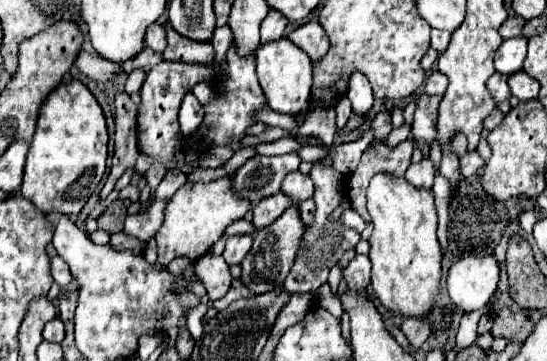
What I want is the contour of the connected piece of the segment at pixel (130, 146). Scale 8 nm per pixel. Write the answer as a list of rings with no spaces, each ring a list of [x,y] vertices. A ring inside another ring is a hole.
[[[121,91],[115,97],[115,155],[109,179],[101,189],[101,199],[105,199],[113,191],[117,179],[125,173],[125,169],[135,165],[137,157],[137,105],[125,91]]]

